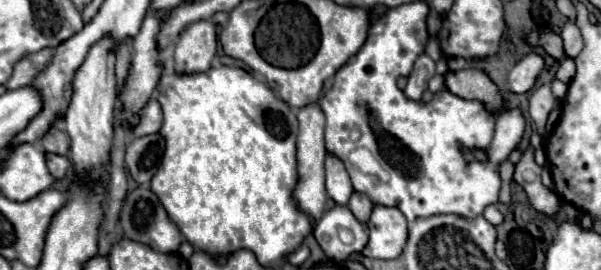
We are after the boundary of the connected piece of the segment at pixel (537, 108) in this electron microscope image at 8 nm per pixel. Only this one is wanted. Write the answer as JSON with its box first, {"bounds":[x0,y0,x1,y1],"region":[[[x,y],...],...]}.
{"bounds":[530,85,556,133],"region":[[[542,85],[532,93],[532,97],[530,97],[530,119],[534,121],[538,133],[544,133],[546,117],[554,105],[556,105],[556,99],[550,91],[550,85]]]}

